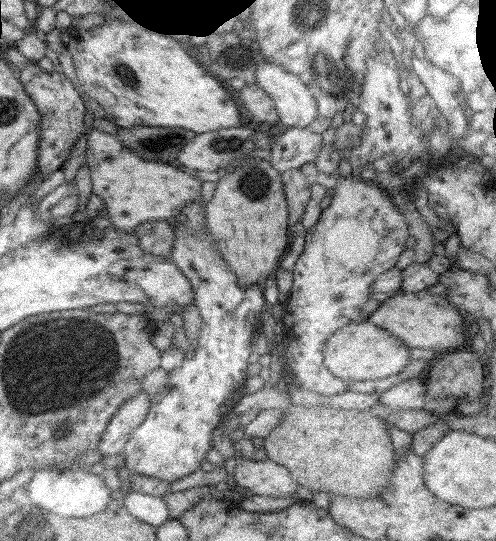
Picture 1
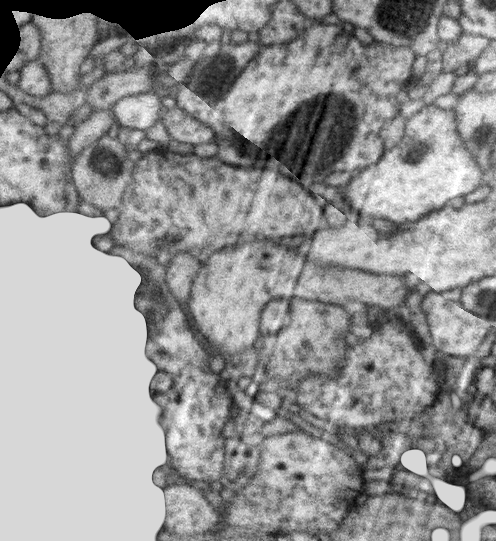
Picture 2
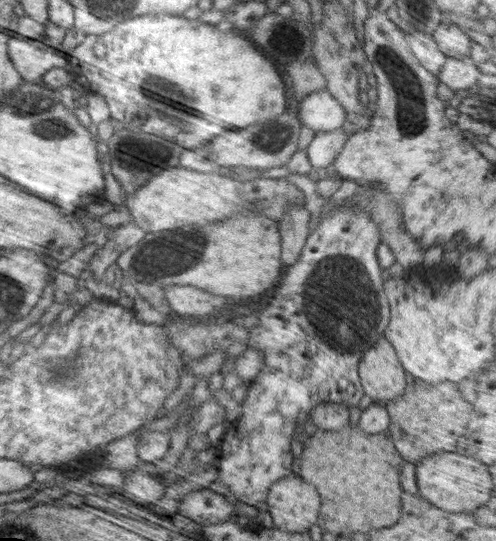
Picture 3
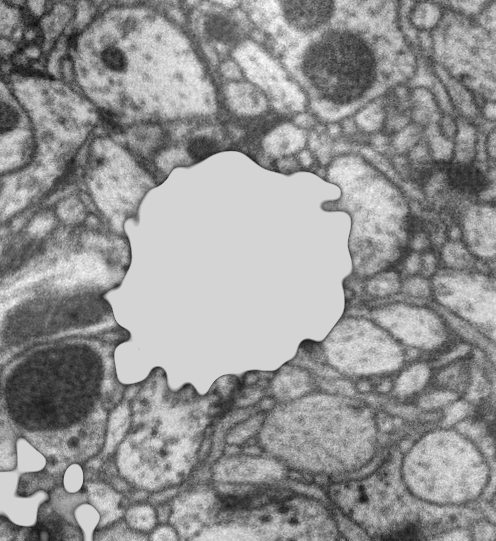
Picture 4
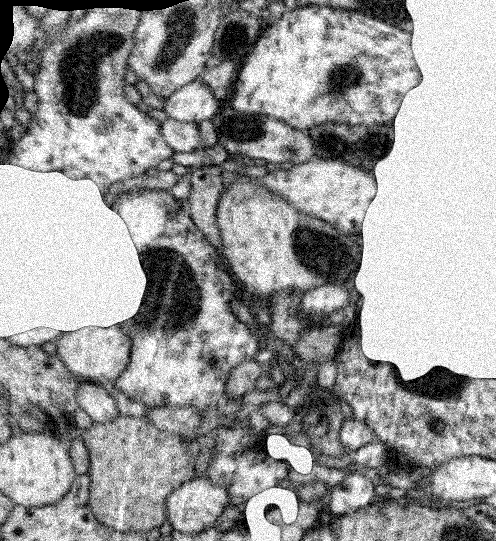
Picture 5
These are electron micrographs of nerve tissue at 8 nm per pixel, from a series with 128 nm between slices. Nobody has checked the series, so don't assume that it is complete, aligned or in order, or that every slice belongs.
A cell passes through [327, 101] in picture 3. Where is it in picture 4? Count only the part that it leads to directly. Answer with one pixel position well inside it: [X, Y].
[287, 99]

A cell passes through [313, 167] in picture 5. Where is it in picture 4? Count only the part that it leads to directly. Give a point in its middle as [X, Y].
[125, 193]

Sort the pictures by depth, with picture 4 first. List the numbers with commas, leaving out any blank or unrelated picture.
4, 1, 5, 3, 2

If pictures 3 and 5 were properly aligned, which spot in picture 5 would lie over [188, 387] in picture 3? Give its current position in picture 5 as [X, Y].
[316, 393]

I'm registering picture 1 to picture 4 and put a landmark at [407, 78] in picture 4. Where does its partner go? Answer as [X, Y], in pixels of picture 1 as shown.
[394, 71]

